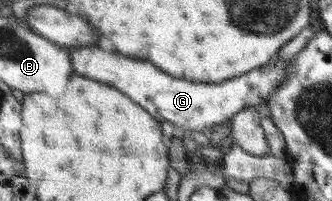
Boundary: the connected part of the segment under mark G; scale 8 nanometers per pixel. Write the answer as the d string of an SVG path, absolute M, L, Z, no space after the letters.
M106 45L73 47L69 49L69 54L72 57L74 71L79 76L95 79L118 89L159 121L167 121L175 127L195 132L211 128L213 125L223 125L241 109L255 107L257 110L259 105L267 103L271 93L288 77L290 65L289 61L281 61L275 56L265 66L244 75L221 83L203 83L165 75L165 71L153 66L153 63L123 55Z

